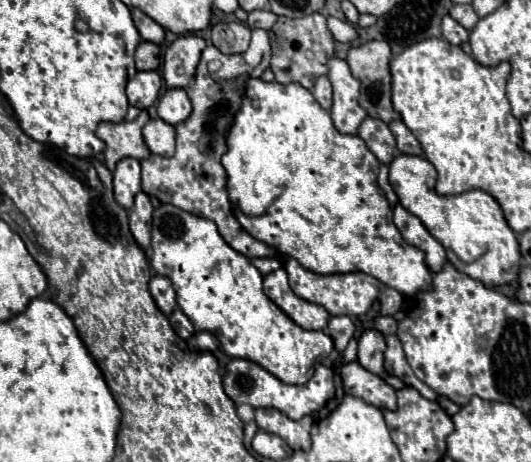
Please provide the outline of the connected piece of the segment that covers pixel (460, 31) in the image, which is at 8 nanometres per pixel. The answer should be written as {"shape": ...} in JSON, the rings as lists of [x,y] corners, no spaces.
{"shape":[[[445,16],[443,18],[443,24],[441,24],[441,30],[443,30],[443,38],[455,46],[463,44],[469,40],[469,32],[459,24],[455,22],[451,16]]]}

